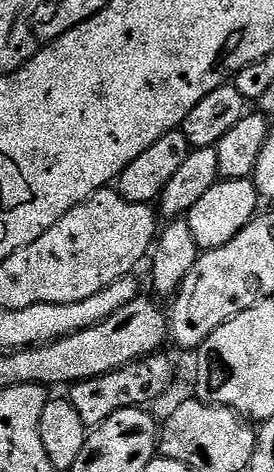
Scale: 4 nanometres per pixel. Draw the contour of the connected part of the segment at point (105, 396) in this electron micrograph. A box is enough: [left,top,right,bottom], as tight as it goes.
[70,354,171,426]

